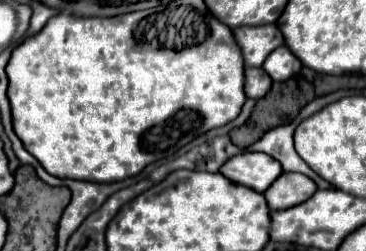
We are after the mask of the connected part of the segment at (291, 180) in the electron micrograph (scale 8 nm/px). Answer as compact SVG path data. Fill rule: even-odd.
M283 173L263 193L271 211L283 211L301 201L307 201L317 191L317 185L303 173Z

